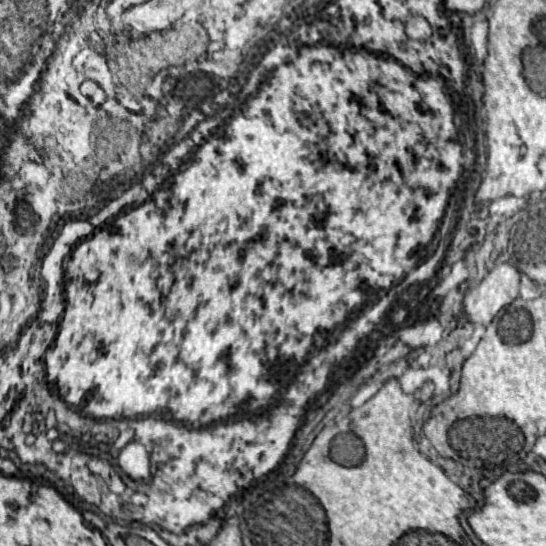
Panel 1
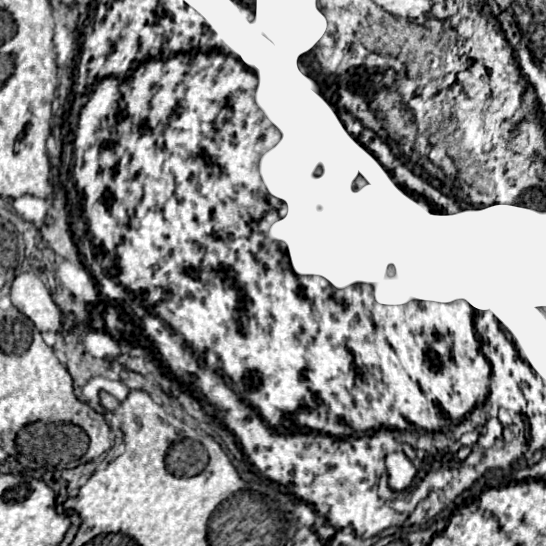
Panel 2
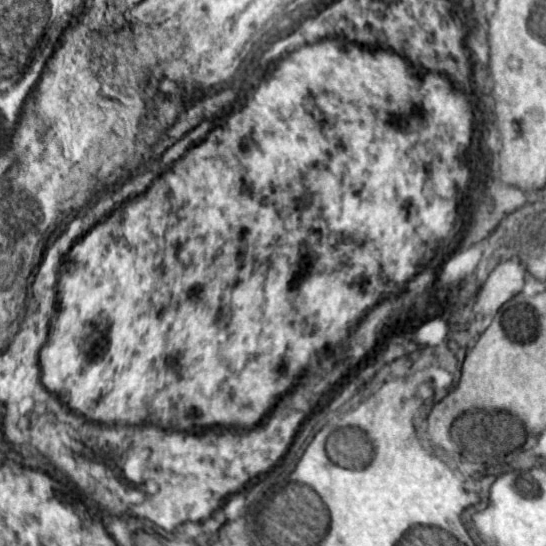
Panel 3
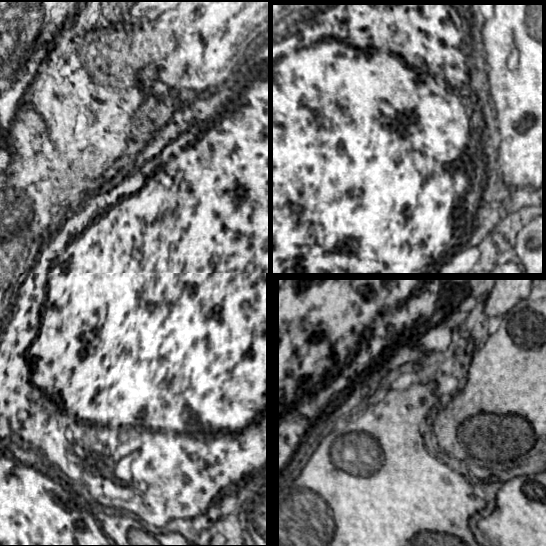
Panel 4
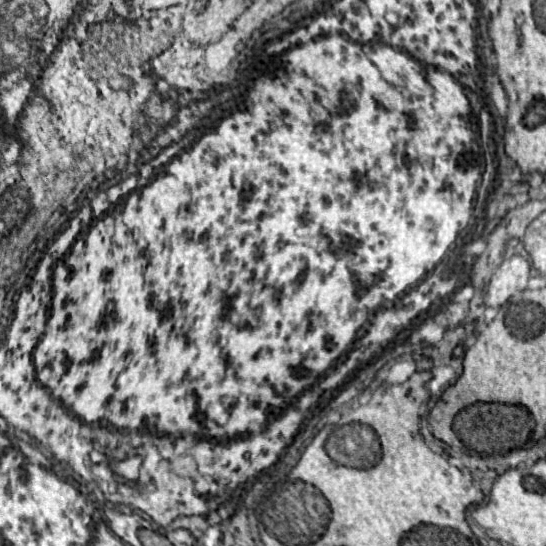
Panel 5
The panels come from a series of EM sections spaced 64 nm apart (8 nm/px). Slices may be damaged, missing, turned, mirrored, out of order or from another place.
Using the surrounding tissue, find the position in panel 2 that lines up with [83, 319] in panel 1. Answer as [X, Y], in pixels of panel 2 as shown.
[450, 329]

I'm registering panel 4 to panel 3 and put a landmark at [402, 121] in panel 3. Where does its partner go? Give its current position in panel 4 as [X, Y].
[398, 125]

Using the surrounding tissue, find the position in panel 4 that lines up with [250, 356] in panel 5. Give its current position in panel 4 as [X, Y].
[242, 355]

